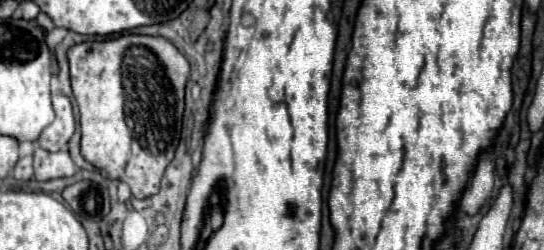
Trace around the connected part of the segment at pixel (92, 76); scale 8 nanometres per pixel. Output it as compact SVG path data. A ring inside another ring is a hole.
M131 34L103 42L77 44L69 48L67 58L71 66L73 96L79 106L81 156L97 170L103 170L111 180L121 180L129 184L135 198L143 200L157 194L163 172L171 164L181 136L183 96L189 78L189 62L165 38Z

